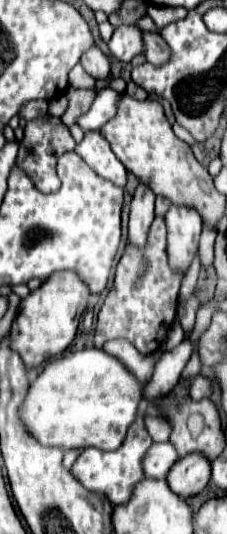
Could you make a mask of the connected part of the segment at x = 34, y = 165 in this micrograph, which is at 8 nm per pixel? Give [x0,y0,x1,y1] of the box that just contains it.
[17,118,75,192]

